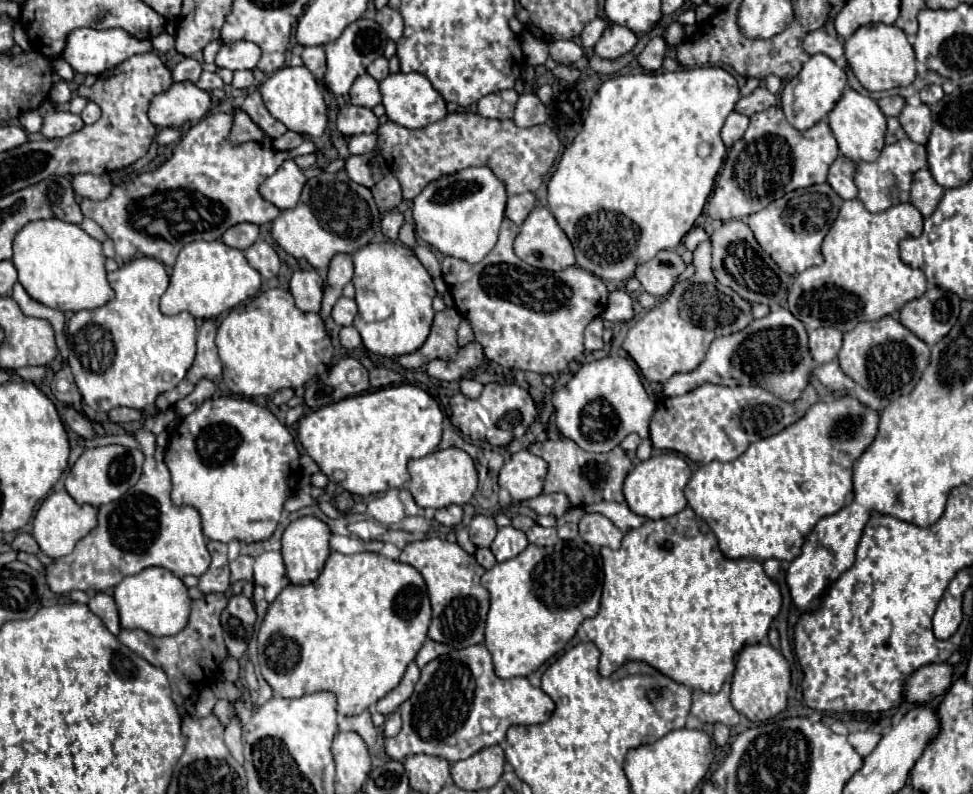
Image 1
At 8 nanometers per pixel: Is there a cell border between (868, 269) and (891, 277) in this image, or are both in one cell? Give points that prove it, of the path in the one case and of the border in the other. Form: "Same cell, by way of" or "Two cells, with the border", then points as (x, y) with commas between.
Same cell, by way of (884, 264), (894, 276)

